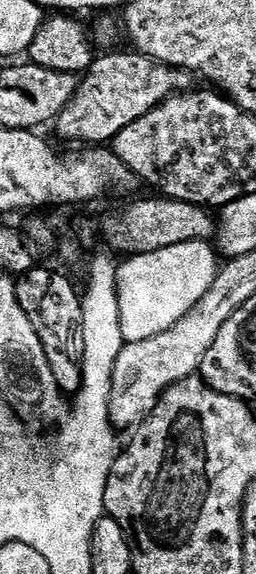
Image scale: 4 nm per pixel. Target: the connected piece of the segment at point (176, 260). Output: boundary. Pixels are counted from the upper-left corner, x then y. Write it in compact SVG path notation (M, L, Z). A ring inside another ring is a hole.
M183 241L183 245L126 259L117 269L119 317L126 343L147 341L171 329L201 302L219 270L218 252L209 241Z

